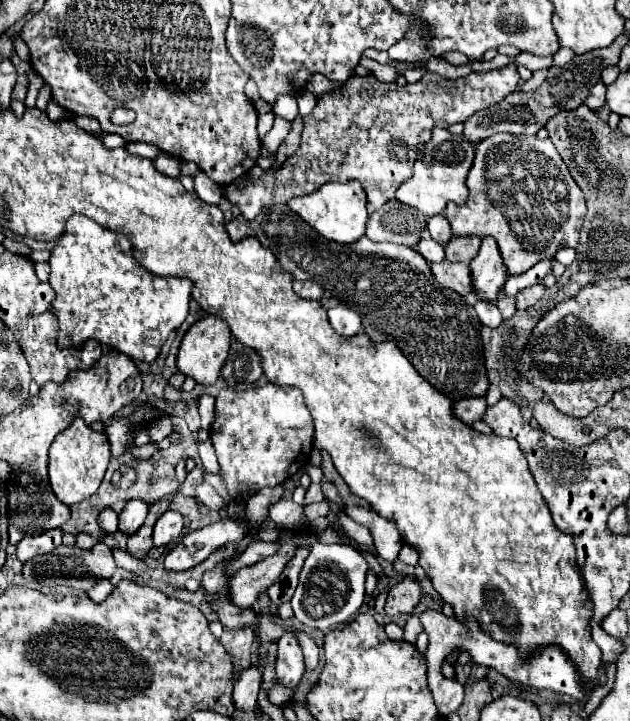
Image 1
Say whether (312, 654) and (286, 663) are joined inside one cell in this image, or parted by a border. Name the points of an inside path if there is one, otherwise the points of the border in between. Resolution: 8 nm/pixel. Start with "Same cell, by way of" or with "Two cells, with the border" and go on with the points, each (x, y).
Two cells, with the border (294, 632), (296, 633), (296, 636), (299, 638), (299, 643), (301, 644), (304, 653), (304, 664), (307, 672)

